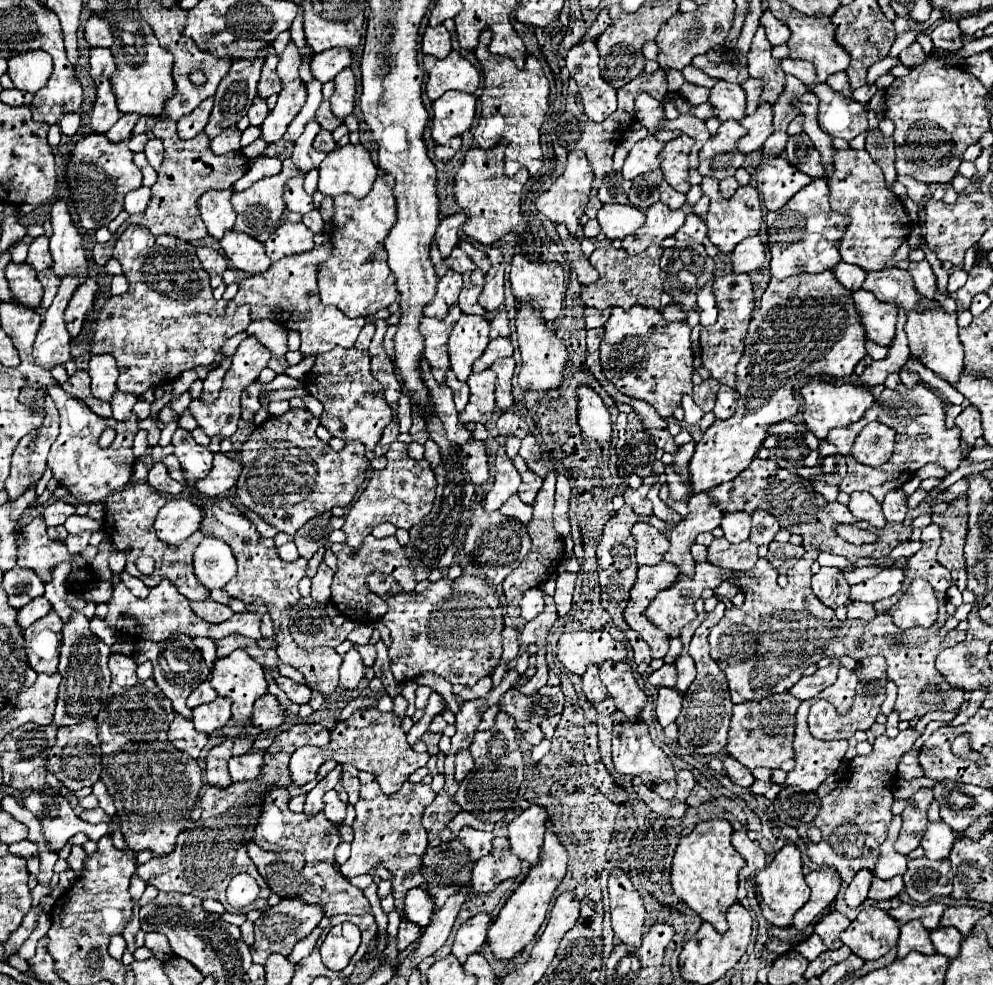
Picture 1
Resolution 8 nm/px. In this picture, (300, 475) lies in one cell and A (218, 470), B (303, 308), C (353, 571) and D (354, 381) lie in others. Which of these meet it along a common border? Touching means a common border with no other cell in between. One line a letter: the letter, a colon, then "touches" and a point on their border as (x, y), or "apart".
A: touches (239, 474)
B: apart
C: apart
D: touches (359, 441)

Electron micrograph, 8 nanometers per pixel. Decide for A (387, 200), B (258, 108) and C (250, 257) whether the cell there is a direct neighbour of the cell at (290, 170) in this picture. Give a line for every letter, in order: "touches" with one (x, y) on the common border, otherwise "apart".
A: apart
B: apart
C: touches (248, 234)

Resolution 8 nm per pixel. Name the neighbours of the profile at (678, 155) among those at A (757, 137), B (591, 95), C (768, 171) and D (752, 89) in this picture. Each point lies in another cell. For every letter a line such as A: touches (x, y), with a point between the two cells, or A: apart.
A: apart
B: apart
C: apart
D: apart

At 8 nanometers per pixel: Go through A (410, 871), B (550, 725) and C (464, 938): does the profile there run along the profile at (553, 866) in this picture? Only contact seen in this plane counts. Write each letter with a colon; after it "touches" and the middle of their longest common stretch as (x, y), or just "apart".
A: apart
B: apart
C: touches (487, 931)

